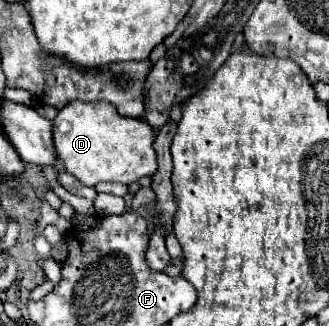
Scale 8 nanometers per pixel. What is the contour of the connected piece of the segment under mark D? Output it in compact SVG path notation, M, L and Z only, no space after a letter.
M71 101L59 109L57 117L53 119L53 145L57 151L57 161L67 173L89 187L95 187L101 181L117 181L129 185L139 177L151 177L157 171L153 137L155 129L149 129L145 121L121 117L117 109L105 101Z

